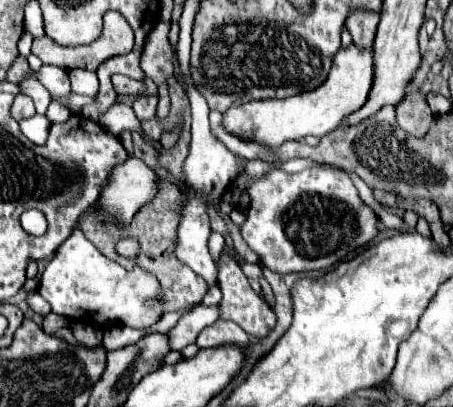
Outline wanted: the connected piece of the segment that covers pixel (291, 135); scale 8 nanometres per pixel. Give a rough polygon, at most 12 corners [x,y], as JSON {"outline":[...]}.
{"outline":[[341,48],[327,80],[231,106],[227,134],[265,146],[325,136],[359,110],[371,48]]}

